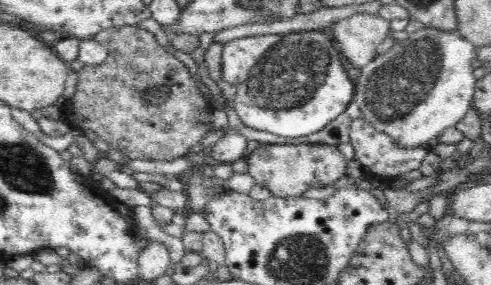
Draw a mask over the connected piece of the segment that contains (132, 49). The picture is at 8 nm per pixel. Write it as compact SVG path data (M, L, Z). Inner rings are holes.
M113 26L107 30L101 30L99 34L95 34L94 39L107 48L108 56L107 60L103 64L98 66L86 66L78 72L77 78L79 79L76 85L77 92L75 96L69 101L66 101L63 108L63 114L65 117L70 118L69 126L72 129L79 131L91 130L97 134L103 141L108 143L110 149L120 151L125 154L130 160L159 160L159 161L173 161L179 157L185 157L192 146L199 144L205 134L211 131L211 123L209 123L209 116L211 116L214 106L208 98L207 93L201 84L193 81L190 76L190 72L185 67L185 64L181 60L177 59L174 55L167 53L159 41L155 38L152 32L147 31L145 28L135 26Z

